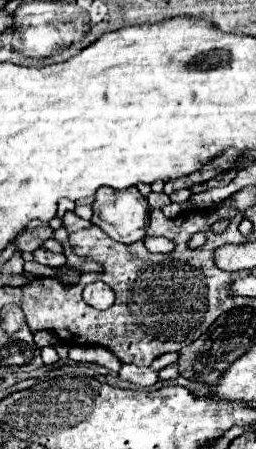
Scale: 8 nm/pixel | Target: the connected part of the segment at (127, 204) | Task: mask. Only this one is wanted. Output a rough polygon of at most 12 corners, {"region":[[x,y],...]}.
{"region":[[136,187],[98,189],[92,223],[114,241],[144,239],[150,207]]}

